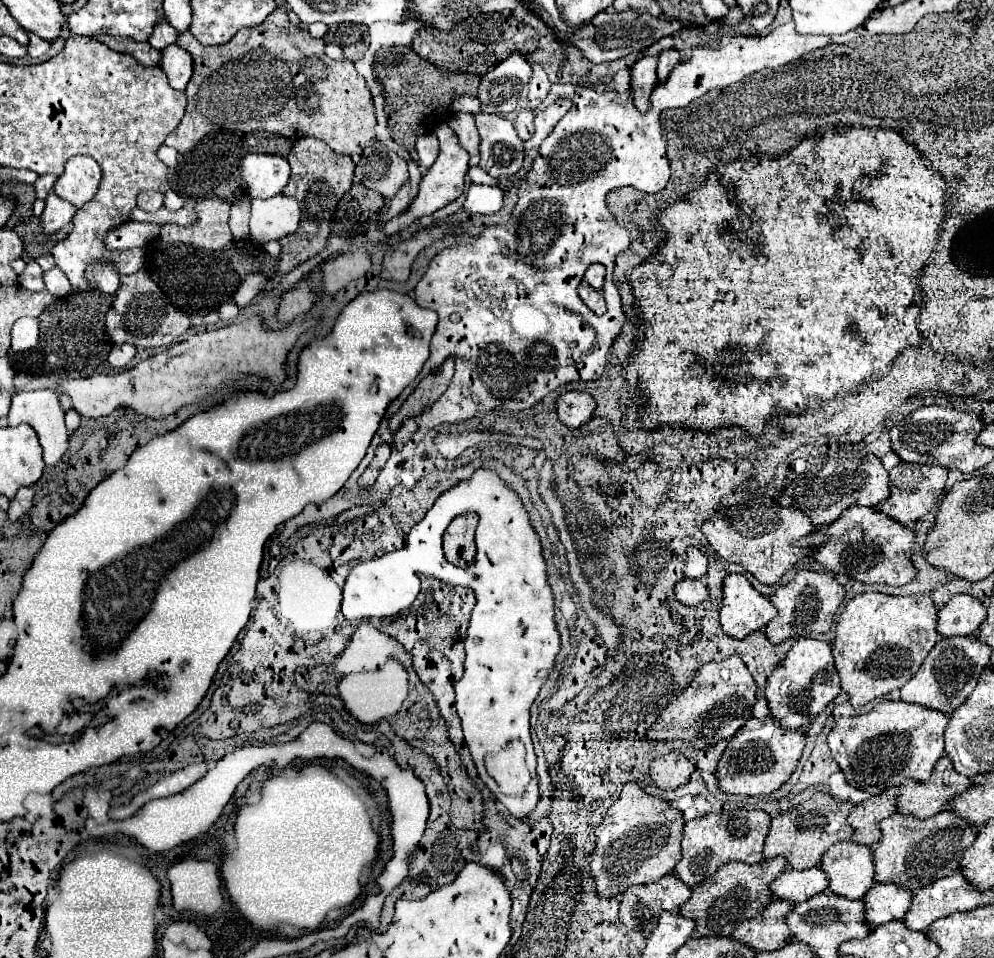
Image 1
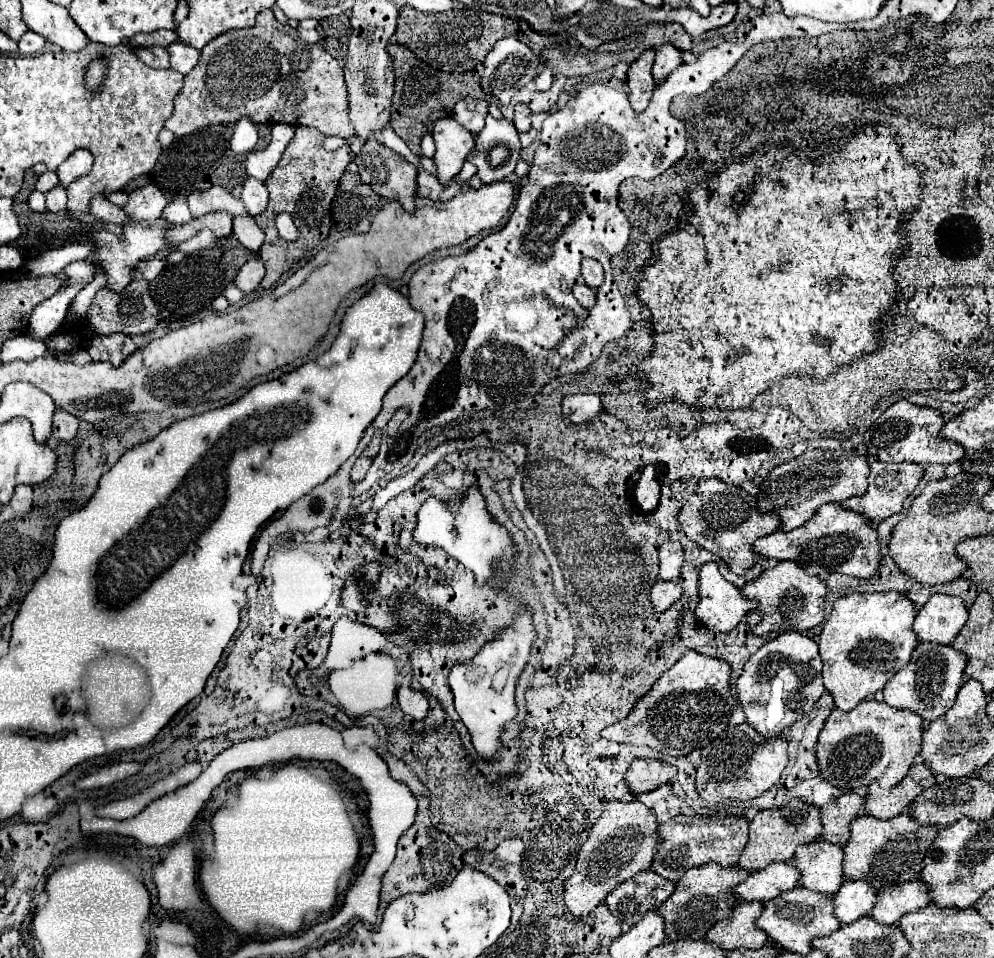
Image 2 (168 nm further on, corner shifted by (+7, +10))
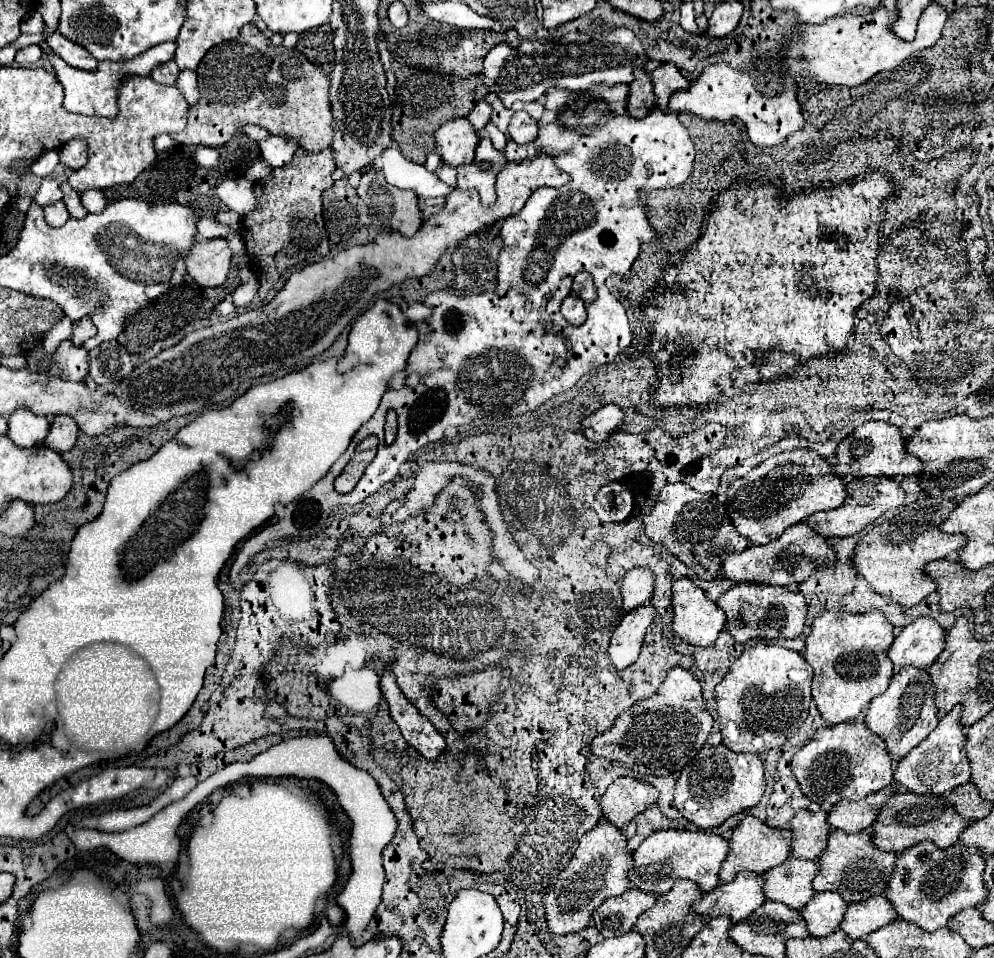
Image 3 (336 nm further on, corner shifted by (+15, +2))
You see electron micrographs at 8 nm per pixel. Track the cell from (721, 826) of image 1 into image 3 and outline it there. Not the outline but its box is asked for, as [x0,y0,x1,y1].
[628,830,728,894]

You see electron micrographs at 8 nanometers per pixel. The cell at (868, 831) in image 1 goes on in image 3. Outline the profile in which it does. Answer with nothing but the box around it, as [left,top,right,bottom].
[790,810,830,860]

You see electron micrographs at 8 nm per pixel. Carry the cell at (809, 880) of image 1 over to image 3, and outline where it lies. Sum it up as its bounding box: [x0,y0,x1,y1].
[694,872,764,924]

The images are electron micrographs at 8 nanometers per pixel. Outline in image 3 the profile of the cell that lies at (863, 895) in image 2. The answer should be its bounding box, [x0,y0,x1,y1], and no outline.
[800,892,848,938]

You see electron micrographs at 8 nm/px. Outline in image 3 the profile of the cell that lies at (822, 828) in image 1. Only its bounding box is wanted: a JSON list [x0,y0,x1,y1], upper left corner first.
[718,816,792,882]

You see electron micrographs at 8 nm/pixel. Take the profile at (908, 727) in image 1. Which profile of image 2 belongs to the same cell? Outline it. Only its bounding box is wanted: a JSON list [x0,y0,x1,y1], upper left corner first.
[816,698,924,792]

